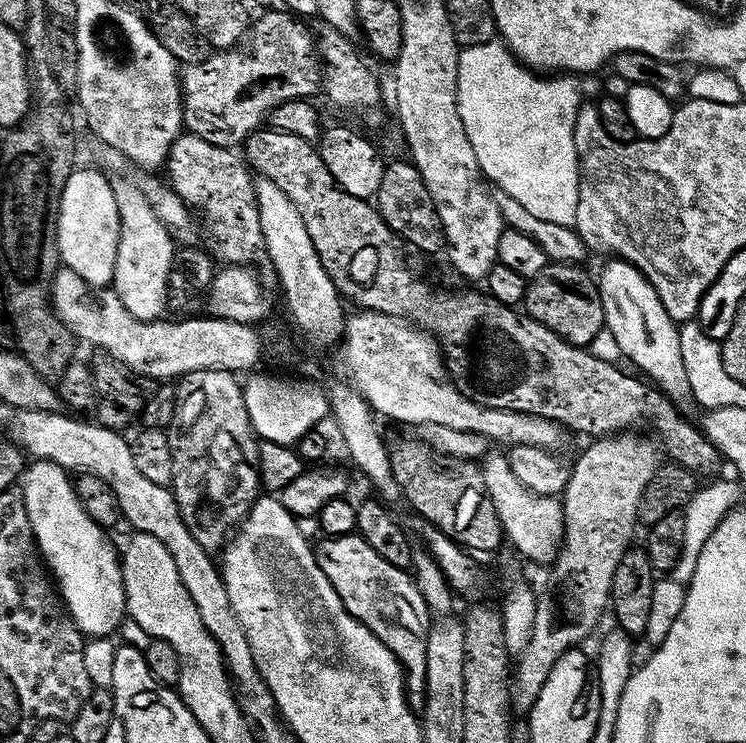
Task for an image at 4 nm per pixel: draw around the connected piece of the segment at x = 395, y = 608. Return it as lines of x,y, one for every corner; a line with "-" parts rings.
359,534
321,539
314,551
322,574
330,578
330,586
338,590
338,598
342,598
348,613
361,620
396,655
396,661
404,668
409,704
413,709
423,709
430,609
415,579
405,569
376,554

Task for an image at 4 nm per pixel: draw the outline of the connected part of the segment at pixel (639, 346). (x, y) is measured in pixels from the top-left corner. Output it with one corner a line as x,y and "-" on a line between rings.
619,258
609,259
609,264
598,275
598,287
604,311
604,326
614,334
618,352
633,364
655,387
659,388
673,404
684,406
692,400
690,378
682,362
682,346
677,321
666,314
662,298
650,282
630,262

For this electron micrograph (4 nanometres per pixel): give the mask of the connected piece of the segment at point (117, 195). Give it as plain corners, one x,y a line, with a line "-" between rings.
128,180
111,181
114,202
120,215
120,237
118,238
118,254
114,262
114,274
110,287
117,292
122,306
142,321
159,321
165,314
168,302
168,275
172,269
172,261
178,251
172,245
169,225
164,224
154,214
150,202
144,197
144,189

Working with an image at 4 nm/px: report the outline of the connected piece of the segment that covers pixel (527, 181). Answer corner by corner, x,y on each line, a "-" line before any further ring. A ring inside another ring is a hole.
499,39
486,42
482,46
470,46
460,49
458,58
458,90
456,91
456,101
458,102
458,114
462,118
462,126
466,126
466,138
470,138
470,146
474,146
474,158
478,158
478,166
485,177
499,191
504,192
510,198
520,202
526,210
530,210
537,218
542,218
545,222
556,222
564,225
575,225
576,211
578,210
578,190
580,189
580,163
576,157
576,147
574,146
574,122
582,103
580,88
575,84
573,77
568,74
556,74
549,78
544,74
537,74
533,69
523,65
513,56
508,45

